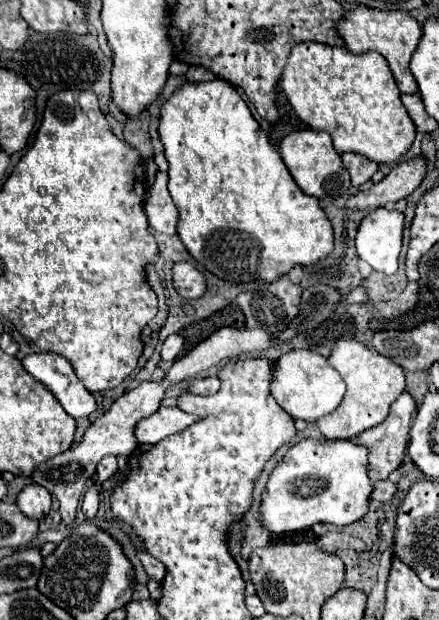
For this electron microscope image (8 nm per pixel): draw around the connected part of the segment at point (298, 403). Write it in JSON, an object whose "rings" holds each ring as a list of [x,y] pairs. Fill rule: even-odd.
{"rings":[[[292,349],[280,355],[280,359],[274,363],[272,373],[272,397],[288,415],[304,421],[316,421],[318,417],[332,413],[340,405],[346,391],[346,383],[342,381],[340,373],[328,363],[326,357],[310,349]]]}

